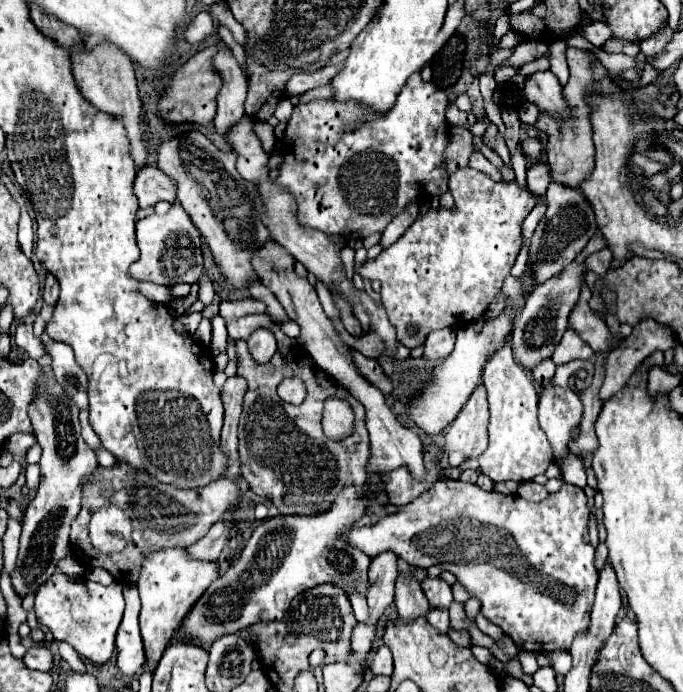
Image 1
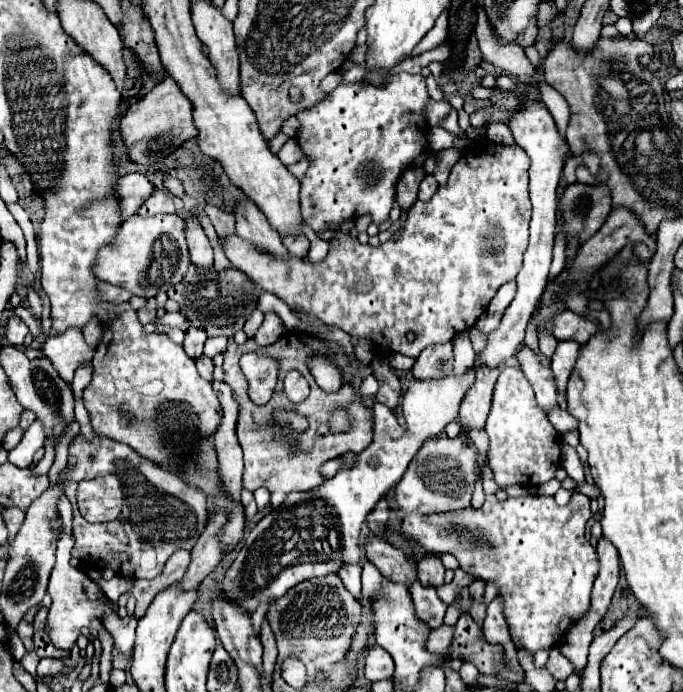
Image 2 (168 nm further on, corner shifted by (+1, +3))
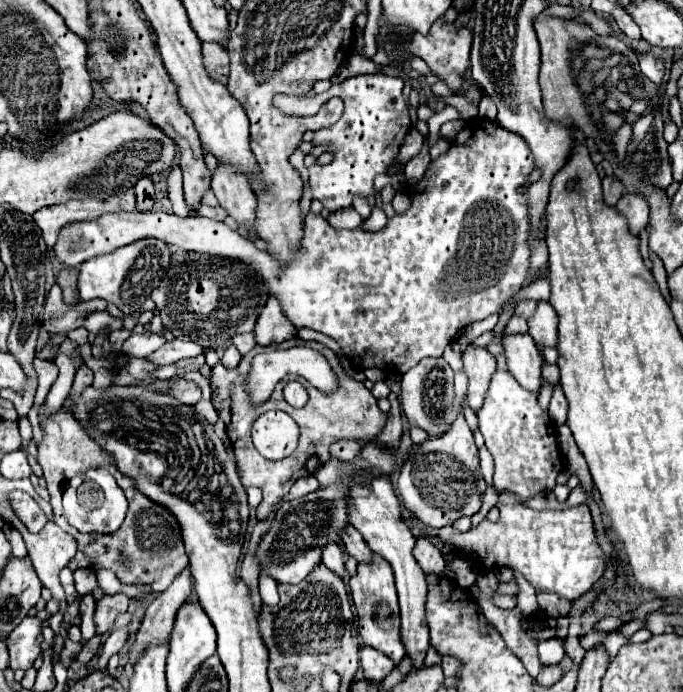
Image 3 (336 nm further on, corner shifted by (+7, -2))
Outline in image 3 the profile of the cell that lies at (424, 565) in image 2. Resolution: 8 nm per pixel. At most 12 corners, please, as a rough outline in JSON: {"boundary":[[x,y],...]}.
{"boundary":[[418,538],[414,558],[426,576],[444,574],[444,556]]}

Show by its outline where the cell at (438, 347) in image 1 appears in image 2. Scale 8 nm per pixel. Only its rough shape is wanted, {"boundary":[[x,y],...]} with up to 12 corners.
{"boundary":[[450,343],[430,345],[412,367],[414,379],[452,375]]}

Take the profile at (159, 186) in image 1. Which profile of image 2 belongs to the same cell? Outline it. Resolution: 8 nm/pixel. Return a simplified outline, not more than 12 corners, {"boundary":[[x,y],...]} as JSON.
{"boundary":[[140,173],[116,181],[120,215],[128,219],[152,195],[154,185]]}

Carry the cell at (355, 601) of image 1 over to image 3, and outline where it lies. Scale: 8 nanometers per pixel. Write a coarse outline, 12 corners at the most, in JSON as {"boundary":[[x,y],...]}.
{"boundary":[[336,542],[322,552],[326,564],[340,578],[346,576],[344,556]]}

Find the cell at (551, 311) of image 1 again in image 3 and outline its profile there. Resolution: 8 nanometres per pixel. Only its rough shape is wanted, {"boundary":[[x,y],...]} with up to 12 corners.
{"boundary":[[624,194],[616,210],[630,234],[648,226],[650,206],[638,194]]}

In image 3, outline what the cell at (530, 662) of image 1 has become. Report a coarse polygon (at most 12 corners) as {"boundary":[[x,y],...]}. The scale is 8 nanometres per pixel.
{"boundary":[[560,638],[538,644],[538,656],[544,666],[558,664],[564,656]]}

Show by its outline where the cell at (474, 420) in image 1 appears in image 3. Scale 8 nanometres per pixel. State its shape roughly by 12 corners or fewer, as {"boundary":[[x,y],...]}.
{"boundary":[[466,346],[468,406],[484,404],[496,360],[486,348]]}

